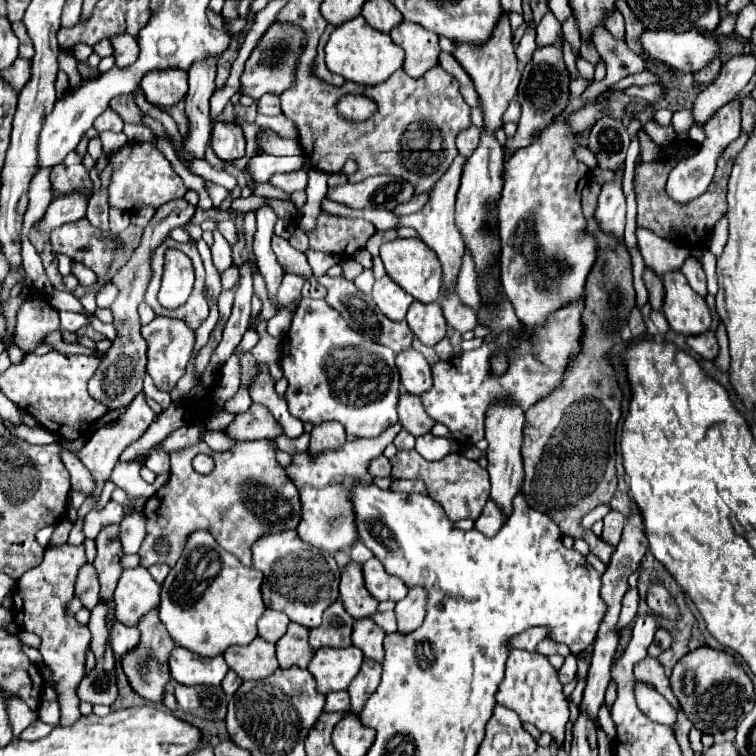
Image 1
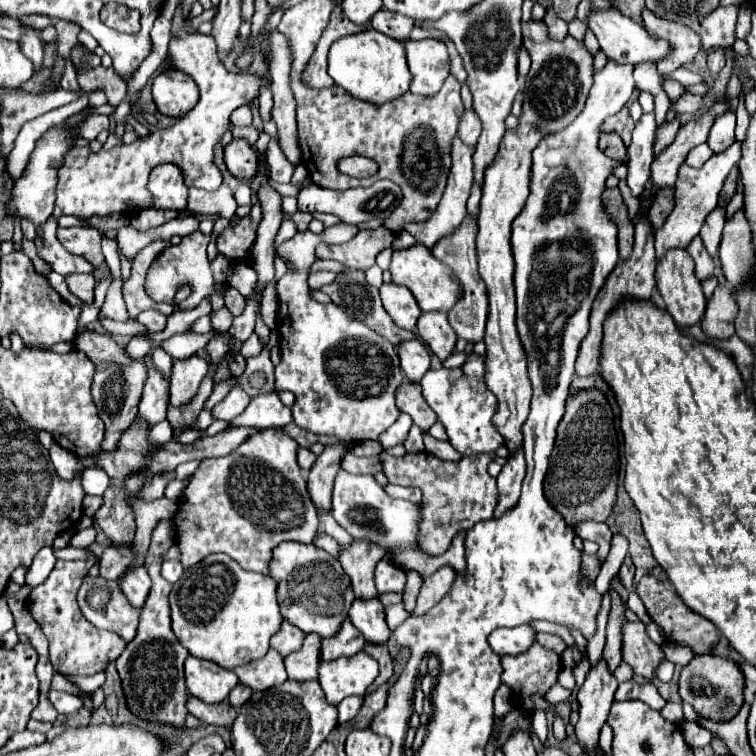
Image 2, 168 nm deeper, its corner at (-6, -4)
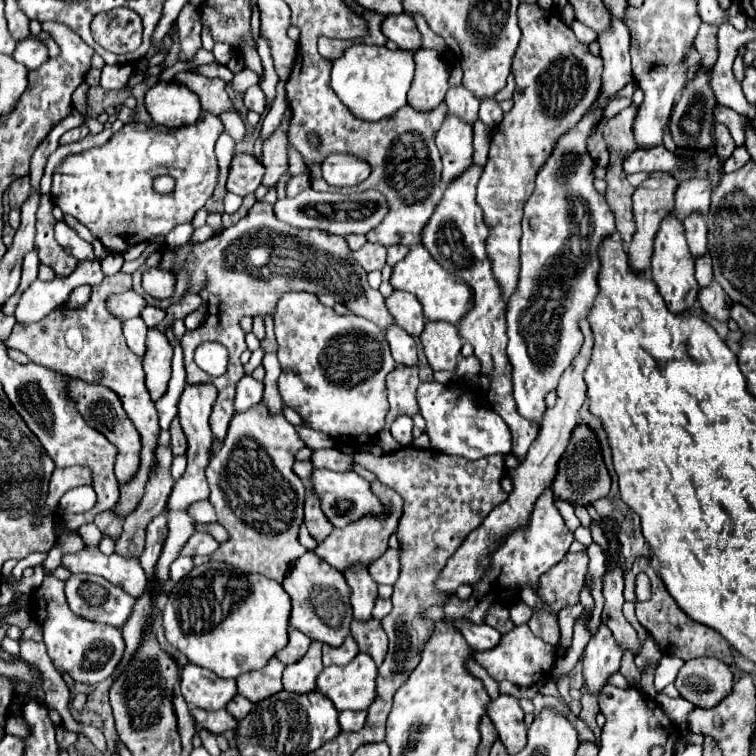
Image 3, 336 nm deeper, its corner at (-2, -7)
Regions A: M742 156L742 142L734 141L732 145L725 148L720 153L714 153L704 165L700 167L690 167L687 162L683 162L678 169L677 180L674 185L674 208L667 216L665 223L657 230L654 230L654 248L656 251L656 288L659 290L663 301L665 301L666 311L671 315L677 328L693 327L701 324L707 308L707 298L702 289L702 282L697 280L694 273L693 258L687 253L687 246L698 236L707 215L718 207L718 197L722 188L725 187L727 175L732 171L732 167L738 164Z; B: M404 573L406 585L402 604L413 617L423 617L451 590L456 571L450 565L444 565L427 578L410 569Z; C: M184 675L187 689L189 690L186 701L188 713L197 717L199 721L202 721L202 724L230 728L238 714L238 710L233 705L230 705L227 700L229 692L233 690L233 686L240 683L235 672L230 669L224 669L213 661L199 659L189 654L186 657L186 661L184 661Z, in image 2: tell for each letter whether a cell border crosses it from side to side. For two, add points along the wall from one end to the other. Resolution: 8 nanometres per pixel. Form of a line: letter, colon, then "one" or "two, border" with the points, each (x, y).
A: two, border (685, 249), (671, 248), (658, 262)
B: two, border (424, 578), (415, 599), (414, 607), (410, 612)
C: two, border (189, 694), (197, 696), (206, 702), (226, 700)

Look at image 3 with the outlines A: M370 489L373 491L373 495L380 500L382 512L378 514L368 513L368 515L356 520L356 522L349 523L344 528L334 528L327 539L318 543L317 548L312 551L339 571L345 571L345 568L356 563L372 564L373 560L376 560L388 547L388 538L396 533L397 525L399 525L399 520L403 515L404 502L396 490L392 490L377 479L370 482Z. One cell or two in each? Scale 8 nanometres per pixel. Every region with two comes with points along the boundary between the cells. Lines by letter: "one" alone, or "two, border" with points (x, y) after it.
A: one

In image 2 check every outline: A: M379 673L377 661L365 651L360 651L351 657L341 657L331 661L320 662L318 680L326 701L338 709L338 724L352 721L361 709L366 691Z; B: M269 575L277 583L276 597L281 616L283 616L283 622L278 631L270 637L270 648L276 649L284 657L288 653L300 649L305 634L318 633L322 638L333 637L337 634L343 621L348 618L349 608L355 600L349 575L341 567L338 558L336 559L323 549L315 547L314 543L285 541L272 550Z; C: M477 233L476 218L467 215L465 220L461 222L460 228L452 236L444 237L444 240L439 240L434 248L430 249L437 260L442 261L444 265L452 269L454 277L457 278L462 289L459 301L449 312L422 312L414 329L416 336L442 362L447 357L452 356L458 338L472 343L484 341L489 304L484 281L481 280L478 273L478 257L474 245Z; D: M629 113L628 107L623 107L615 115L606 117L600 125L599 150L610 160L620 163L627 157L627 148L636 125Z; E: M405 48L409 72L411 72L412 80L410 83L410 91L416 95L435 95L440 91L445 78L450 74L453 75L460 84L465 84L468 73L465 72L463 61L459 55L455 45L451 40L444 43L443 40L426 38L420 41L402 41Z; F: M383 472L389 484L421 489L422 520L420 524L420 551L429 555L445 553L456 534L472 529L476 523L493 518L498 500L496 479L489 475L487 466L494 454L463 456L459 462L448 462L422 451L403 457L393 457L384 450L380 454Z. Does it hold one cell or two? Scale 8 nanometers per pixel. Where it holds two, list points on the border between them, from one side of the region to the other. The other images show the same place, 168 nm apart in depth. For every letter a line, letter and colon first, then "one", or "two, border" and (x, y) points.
A: two, border (364, 697), (359, 695), (345, 696), (336, 705)
B: two, border (283, 620), (288, 620), (306, 633)
C: two, border (448, 312), (448, 324), (458, 337)
D: two, border (600, 132), (615, 131), (627, 146)
E: two, border (445, 43), (448, 58), (450, 73)
F: one

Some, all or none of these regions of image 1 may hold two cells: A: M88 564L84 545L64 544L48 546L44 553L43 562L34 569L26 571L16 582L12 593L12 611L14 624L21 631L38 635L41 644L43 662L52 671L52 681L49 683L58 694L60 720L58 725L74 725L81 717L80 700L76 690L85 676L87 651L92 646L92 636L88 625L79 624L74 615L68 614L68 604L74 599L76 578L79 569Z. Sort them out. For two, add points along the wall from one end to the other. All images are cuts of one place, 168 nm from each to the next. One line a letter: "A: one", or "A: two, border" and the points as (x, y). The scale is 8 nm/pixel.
A: one

